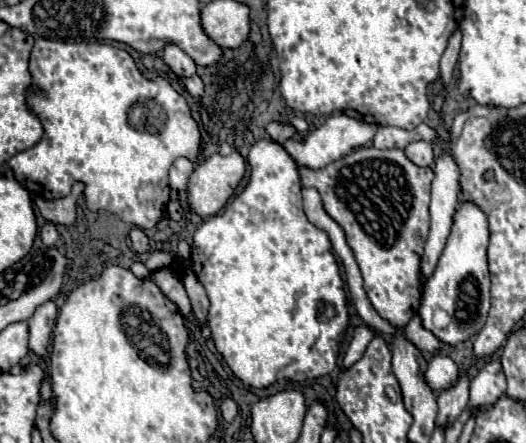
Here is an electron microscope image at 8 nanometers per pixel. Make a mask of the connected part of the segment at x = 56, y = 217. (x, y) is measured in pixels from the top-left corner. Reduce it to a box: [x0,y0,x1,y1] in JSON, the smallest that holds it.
[37,182,84,225]

